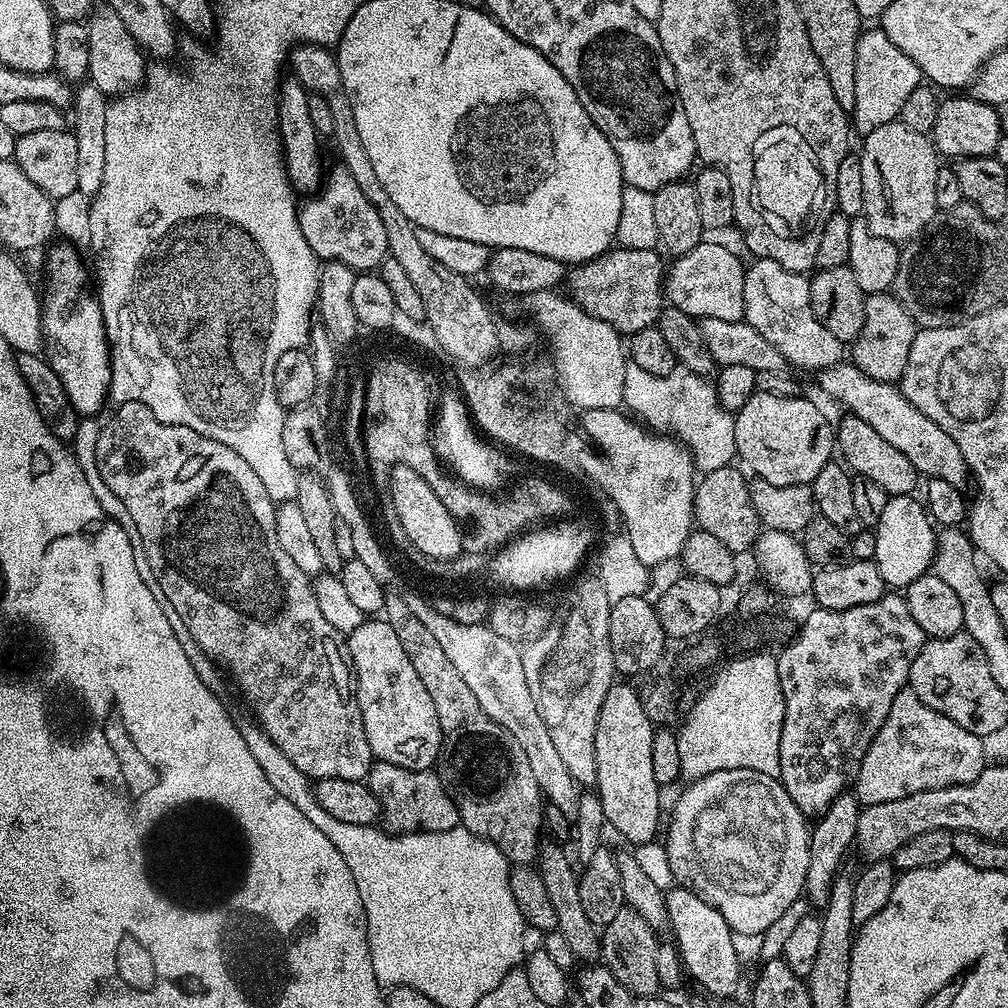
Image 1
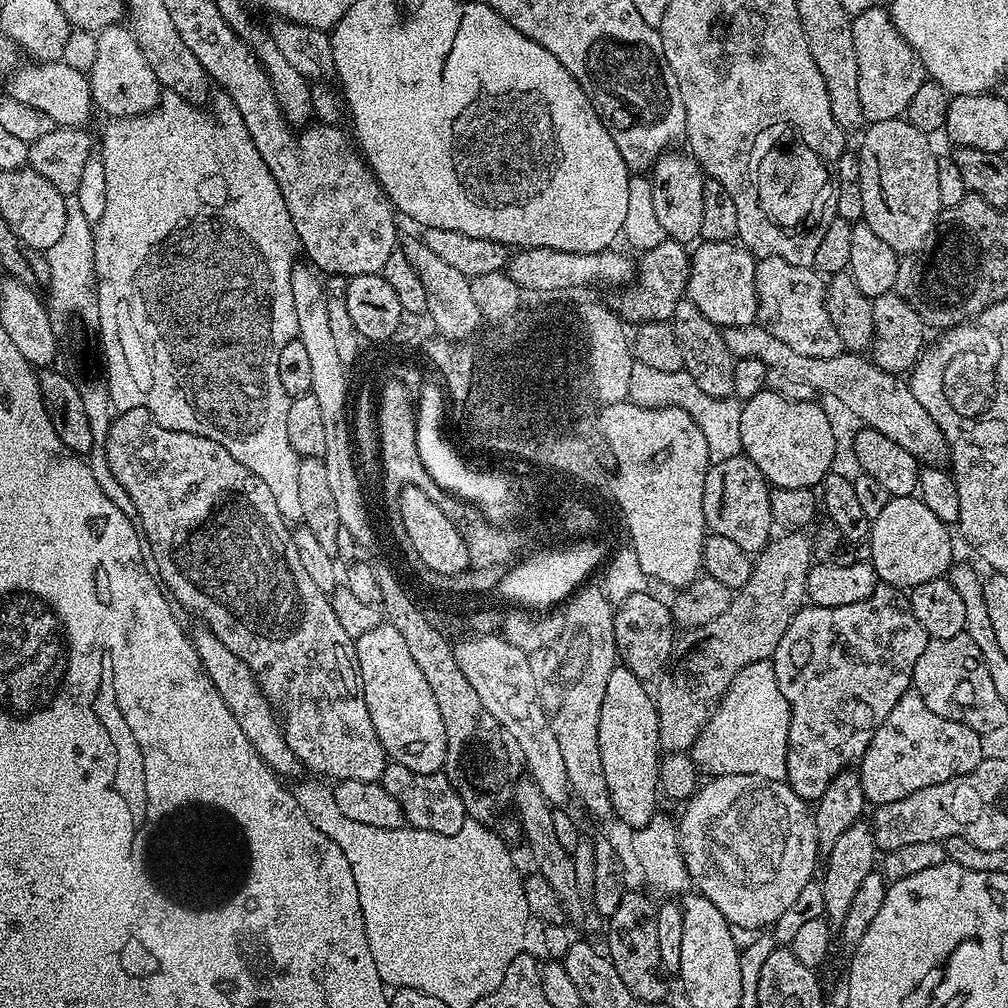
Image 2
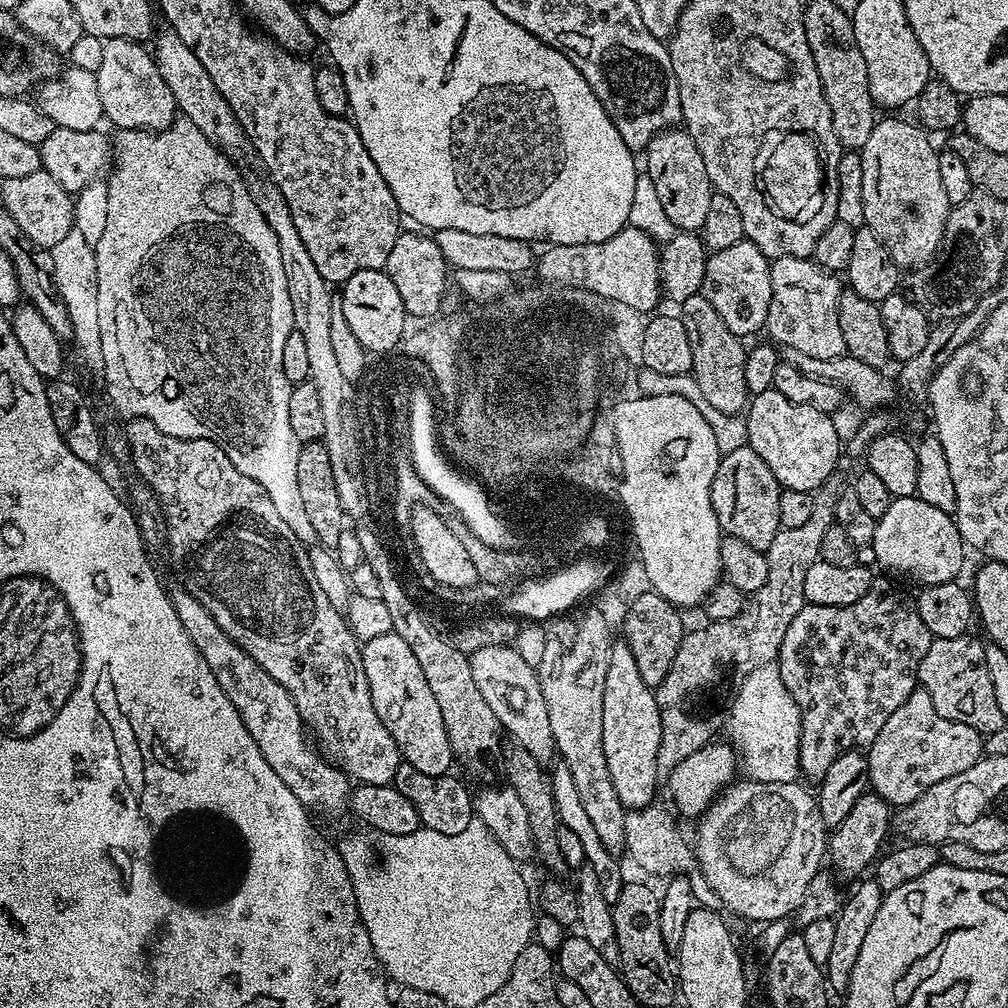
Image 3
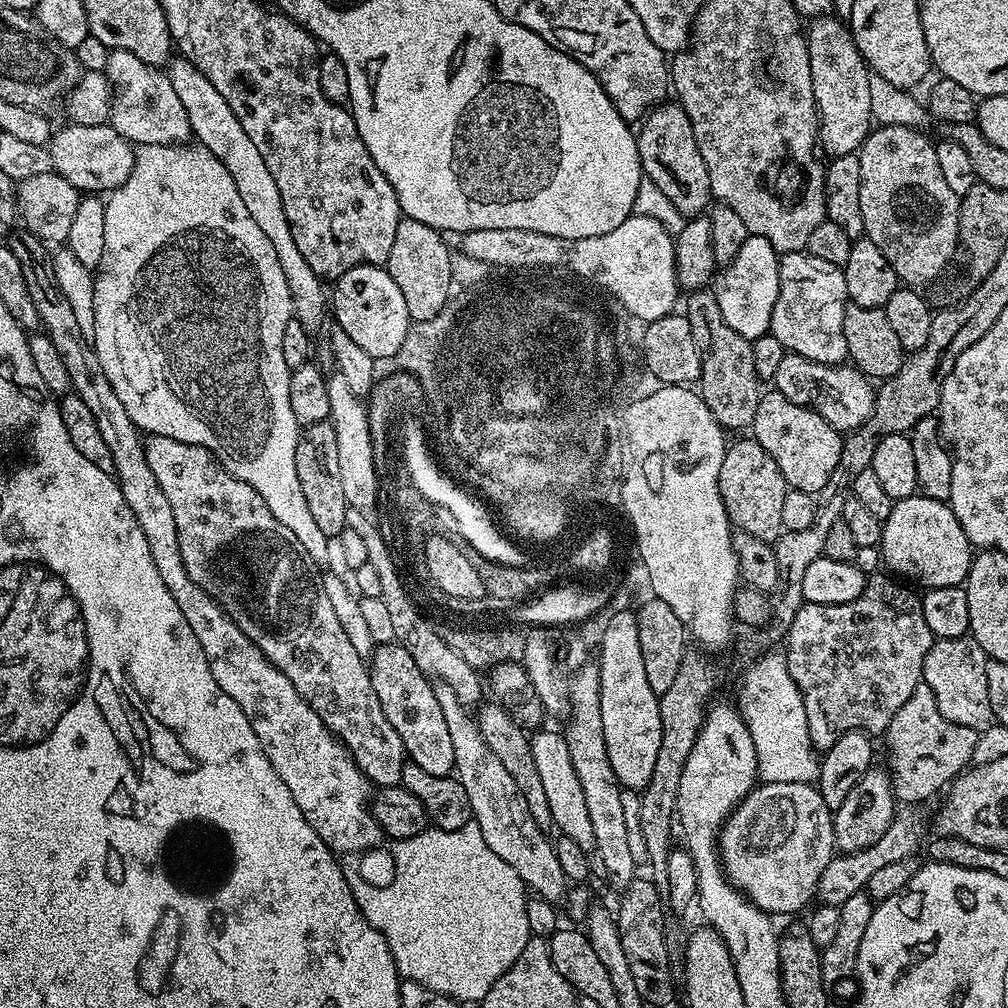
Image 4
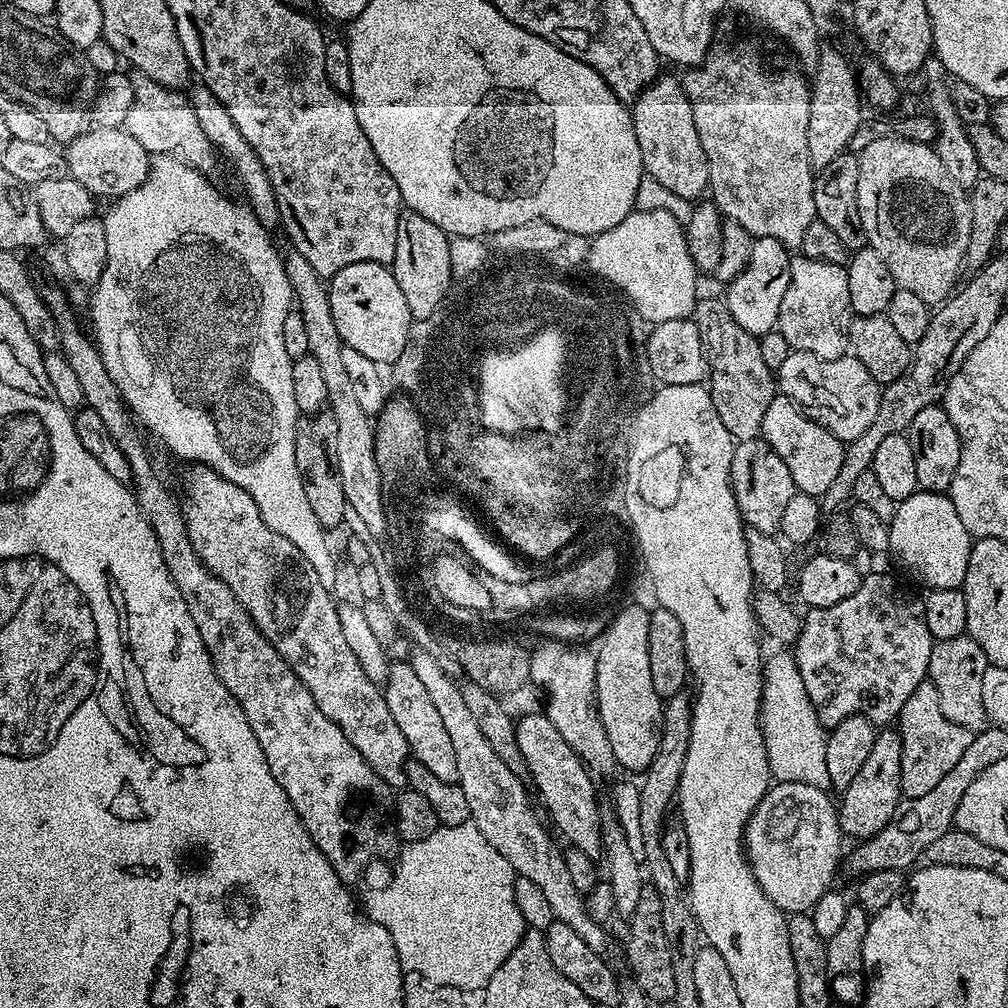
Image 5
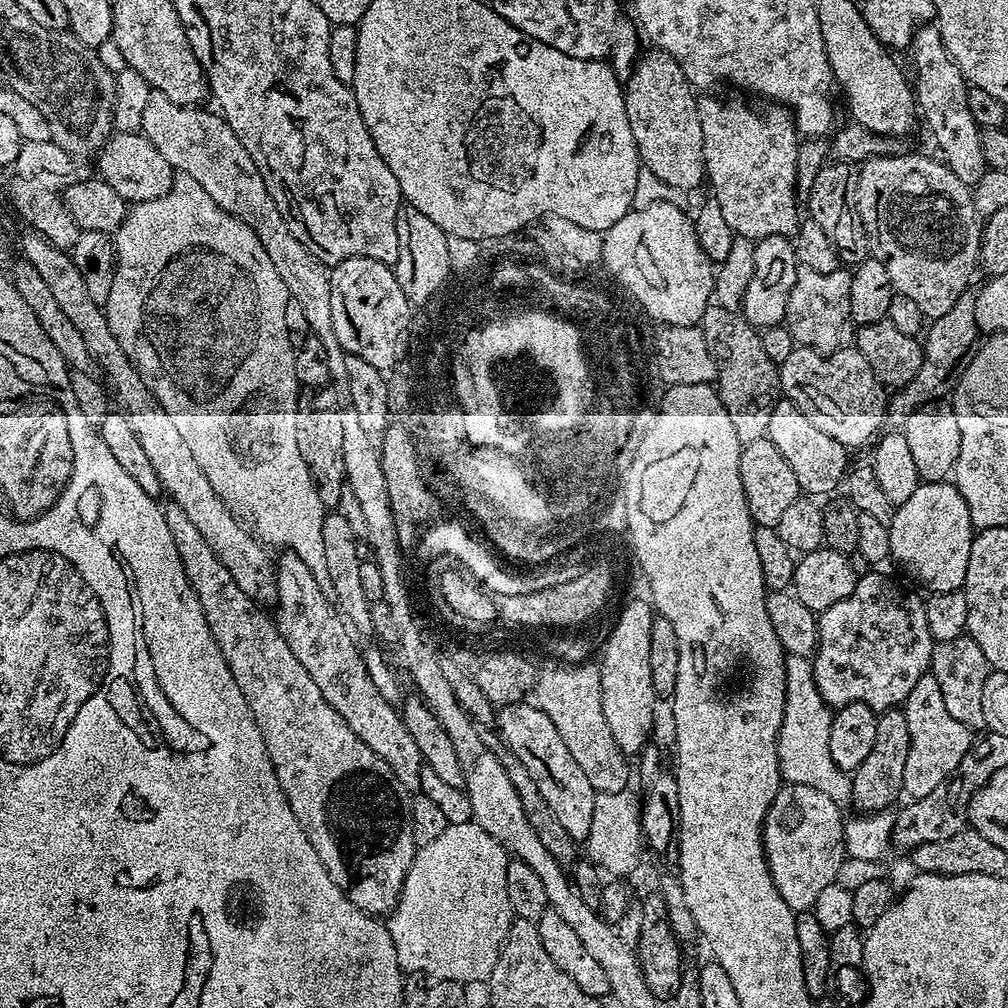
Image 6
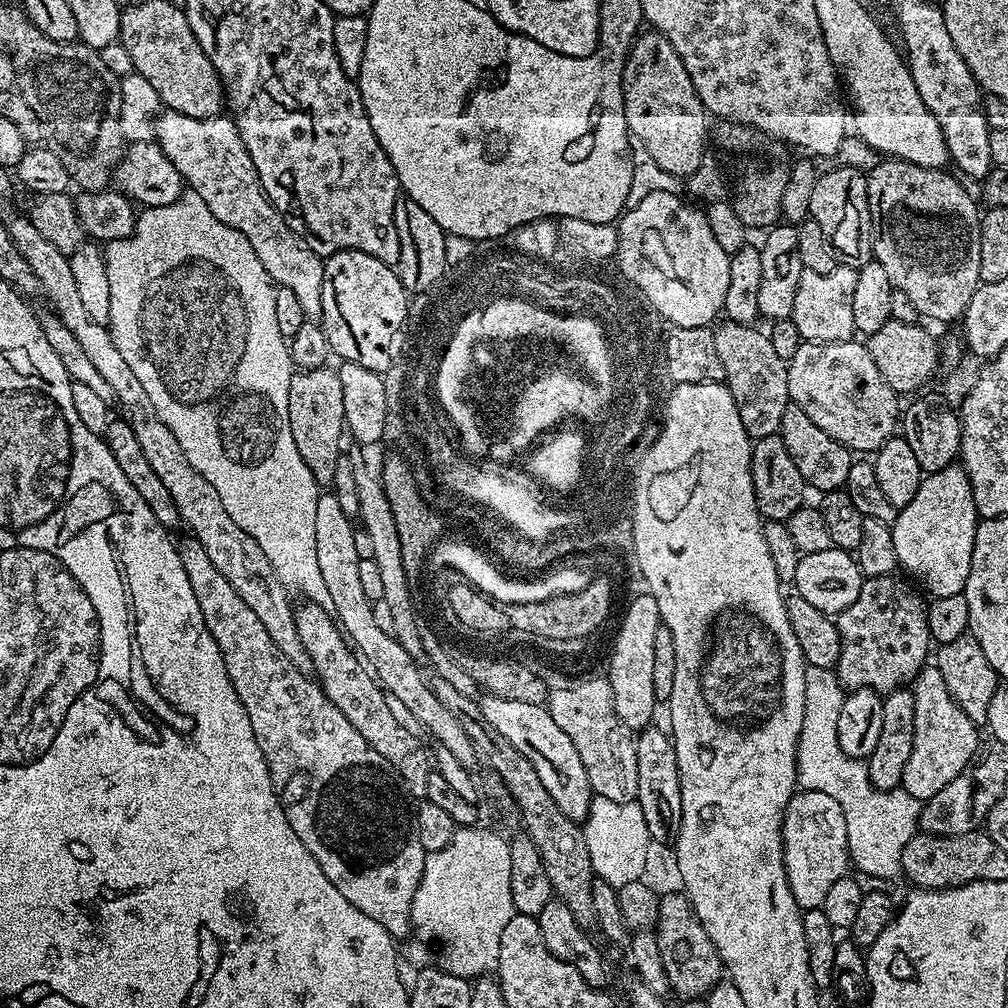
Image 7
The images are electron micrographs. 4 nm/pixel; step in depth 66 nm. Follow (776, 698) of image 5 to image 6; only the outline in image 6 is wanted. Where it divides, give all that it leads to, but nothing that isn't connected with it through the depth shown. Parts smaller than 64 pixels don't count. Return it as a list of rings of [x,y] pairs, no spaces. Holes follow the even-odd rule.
[[[788,656],[784,668],[788,671],[788,681],[784,691],[784,717],[776,743],[781,777],[789,784],[819,790],[826,794],[826,798],[830,798],[830,802],[841,806],[851,805],[852,778],[849,773],[834,766],[834,758],[830,758],[830,722],[833,709],[829,708],[822,694],[818,694],[812,661],[807,656]]]

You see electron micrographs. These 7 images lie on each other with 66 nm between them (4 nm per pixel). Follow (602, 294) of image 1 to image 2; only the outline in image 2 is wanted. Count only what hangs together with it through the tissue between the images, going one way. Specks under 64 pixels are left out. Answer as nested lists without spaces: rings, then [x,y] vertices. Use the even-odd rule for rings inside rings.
[[[665,238],[658,246],[643,253],[638,260],[638,271],[634,276],[634,283],[623,289],[624,297],[620,304],[624,307],[622,316],[625,321],[647,322],[649,320],[668,320],[674,306],[685,299],[688,291],[688,277],[690,275],[690,252],[677,240]]]

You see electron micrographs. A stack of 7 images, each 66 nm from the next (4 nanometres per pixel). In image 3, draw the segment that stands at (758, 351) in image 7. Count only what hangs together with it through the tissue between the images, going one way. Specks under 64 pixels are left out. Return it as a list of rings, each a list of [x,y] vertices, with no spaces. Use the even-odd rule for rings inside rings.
[[[702,294],[686,298],[682,302],[682,319],[686,326],[686,335],[690,337],[690,358],[692,370],[690,375],[702,390],[702,398],[720,410],[722,414],[737,415],[748,407],[750,393],[746,386],[746,344],[722,322],[722,314],[710,306]]]

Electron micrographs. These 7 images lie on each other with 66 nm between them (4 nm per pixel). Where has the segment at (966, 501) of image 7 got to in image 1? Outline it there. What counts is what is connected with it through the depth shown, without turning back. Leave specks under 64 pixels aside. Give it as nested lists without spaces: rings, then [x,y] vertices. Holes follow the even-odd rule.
[[[915,495],[889,496],[886,510],[882,510],[882,518],[878,518],[874,531],[874,556],[878,574],[882,574],[889,589],[907,589],[910,582],[929,575],[936,558],[938,532],[927,507]]]

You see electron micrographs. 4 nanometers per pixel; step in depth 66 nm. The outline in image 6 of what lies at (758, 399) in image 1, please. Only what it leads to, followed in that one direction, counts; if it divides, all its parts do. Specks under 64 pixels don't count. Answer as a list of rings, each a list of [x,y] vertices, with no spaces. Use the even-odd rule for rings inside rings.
[[[781,398],[772,407],[766,439],[778,446],[778,454],[782,454],[782,458],[786,458],[786,463],[790,465],[790,470],[794,470],[794,478],[798,478],[801,493],[812,498],[821,498],[820,496],[824,495],[827,497],[832,494],[827,492],[832,492],[835,488],[837,491],[843,485],[844,474],[850,467],[849,449],[845,448],[842,442],[834,442],[830,434],[822,434],[822,430],[818,430],[818,426],[814,426],[814,422],[810,422],[810,418],[806,418],[806,414],[802,414],[802,410],[798,410],[798,406],[794,406],[790,401]]]

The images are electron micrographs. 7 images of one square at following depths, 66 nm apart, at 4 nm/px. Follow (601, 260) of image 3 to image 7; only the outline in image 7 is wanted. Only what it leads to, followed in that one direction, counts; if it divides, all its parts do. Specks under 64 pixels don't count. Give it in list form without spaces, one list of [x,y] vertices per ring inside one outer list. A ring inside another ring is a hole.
[[[650,194],[642,198],[636,208],[627,209],[618,221],[623,231],[621,259],[624,271],[652,297],[650,306],[654,306],[664,320],[683,328],[707,328],[724,311],[726,286],[730,280],[730,253],[714,242],[707,215],[701,209],[699,212],[691,208],[684,199],[683,195]]]

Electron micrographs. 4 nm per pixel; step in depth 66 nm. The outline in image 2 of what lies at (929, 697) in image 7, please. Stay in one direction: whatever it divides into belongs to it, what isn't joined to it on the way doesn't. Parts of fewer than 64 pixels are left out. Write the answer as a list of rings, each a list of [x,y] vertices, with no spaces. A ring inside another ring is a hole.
[[[915,690],[902,694],[898,706],[886,714],[886,722],[878,726],[866,754],[860,759],[858,771],[865,801],[872,806],[898,802],[898,798],[906,798],[914,790],[926,790],[926,786],[938,786],[950,778],[970,774],[986,758],[980,740],[983,740],[981,733],[970,730],[970,726],[934,714],[922,694]]]

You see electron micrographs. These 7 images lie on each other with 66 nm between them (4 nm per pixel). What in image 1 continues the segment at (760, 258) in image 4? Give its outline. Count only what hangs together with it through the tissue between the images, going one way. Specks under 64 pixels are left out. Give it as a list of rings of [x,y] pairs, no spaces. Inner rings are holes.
[[[702,242],[671,261],[670,279],[666,284],[667,303],[696,317],[697,321],[706,318],[722,318],[722,322],[744,320],[745,261],[740,261],[724,244],[708,243]]]

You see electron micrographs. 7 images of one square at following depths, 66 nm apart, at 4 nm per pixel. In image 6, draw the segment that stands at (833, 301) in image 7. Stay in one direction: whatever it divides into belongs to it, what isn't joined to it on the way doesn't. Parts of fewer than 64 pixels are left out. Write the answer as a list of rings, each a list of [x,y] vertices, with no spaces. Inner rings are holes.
[[[843,267],[835,268],[830,274],[818,274],[818,270],[800,268],[796,281],[790,290],[790,300],[786,302],[784,324],[790,330],[793,340],[802,348],[814,348],[825,354],[841,347],[844,336],[844,323],[850,317],[851,271]]]

